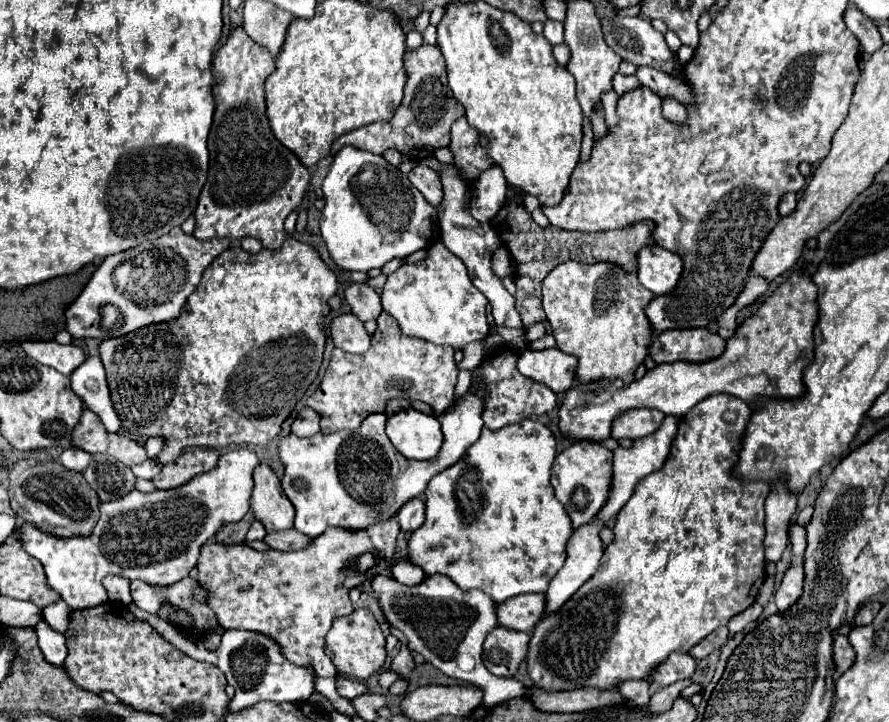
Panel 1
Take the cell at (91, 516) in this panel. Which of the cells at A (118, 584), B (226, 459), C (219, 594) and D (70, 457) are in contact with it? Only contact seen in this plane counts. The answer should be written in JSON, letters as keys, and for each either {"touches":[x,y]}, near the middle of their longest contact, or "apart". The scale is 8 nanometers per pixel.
{"A":"apart","B":{"touches":[67,536]},"C":"apart","D":{"touches":[68,467]}}

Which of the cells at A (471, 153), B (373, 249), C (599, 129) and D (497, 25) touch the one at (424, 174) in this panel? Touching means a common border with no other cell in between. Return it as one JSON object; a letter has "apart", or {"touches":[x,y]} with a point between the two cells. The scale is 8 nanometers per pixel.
{"A":"apart","B":{"touches":[420,192]},"C":"apart","D":"apart"}

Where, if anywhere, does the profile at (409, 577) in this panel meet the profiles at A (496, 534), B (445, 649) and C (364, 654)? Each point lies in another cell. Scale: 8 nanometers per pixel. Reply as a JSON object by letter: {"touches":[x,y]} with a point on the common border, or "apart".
{"A":{"touches":[416,565]},"B":{"touches":[406,584]},"C":"apart"}

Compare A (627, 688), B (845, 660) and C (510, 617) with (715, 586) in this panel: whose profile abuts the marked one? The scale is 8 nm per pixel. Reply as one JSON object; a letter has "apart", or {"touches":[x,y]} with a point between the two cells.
{"A":{"touches":[632,679]},"B":"apart","C":{"touches":[536,623]}}

